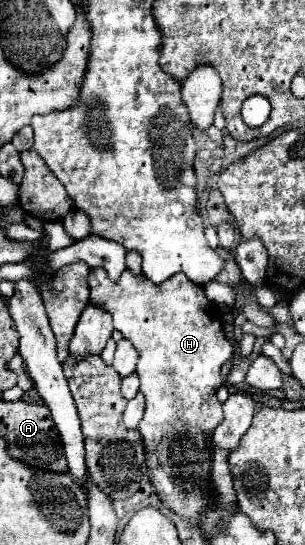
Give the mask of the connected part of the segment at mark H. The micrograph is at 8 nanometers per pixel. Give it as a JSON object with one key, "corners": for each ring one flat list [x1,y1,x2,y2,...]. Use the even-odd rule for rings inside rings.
{"corners":[[91,268,87,283,88,287,90,287,90,303,102,307,104,311,108,311,108,313,112,315,112,319,114,319,114,329,120,331,122,337,126,337,126,339,138,349,138,353,140,353,138,367,136,367,136,375,140,377,140,393,146,397,146,413,144,413,144,417,142,417,142,421,140,421,138,431,140,431,142,441,144,441,144,447,146,447,146,455,148,455,148,473,150,473,150,481,152,481,152,485,154,485,154,489,156,489,156,495,160,497,160,501,164,503,164,507,168,507,170,511,178,513,180,517,184,517,186,521,190,521,196,529,200,529,202,523,204,523,202,517,200,517,200,513,204,513,204,511,210,507,210,503,212,503,212,481,210,481,210,477,212,477,212,471,210,471,212,467,210,467,210,465,212,465,212,457,214,457,214,455,212,455,212,435,214,435,214,429,224,421,222,403,216,399,216,391,218,391,220,385,224,383,224,381,222,381,222,375,220,375,220,369,222,369,222,365,224,365,224,363,232,357,232,353,234,353,232,343,230,343,230,341,226,339,226,335,224,335,220,311,218,311,218,309,208,309,208,307,210,307,210,301,206,299,204,289,202,289,200,285,190,283,190,279,186,279,186,275,174,275,174,277,166,279,164,283,154,285,154,283,150,283,144,275,142,275,142,277,134,277,128,269,122,273,122,277,120,277,118,281,112,281,108,278,103,268]]}

